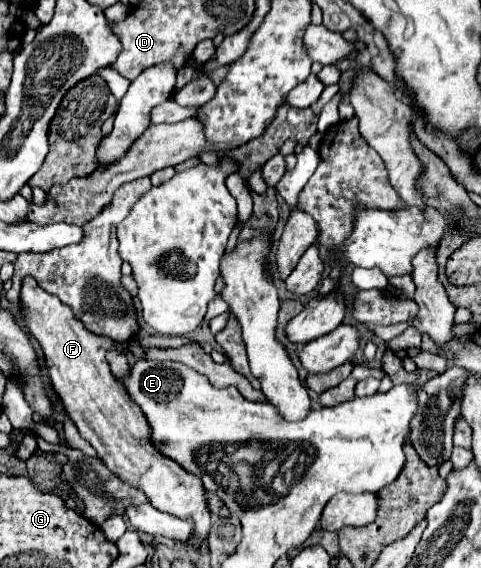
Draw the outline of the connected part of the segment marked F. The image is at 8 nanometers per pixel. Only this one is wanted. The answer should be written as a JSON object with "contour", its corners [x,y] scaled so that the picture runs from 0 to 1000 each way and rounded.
{"contour":[[[50,488],[46,495],[37,551],[58,583],[83,604],[108,681],[125,695],[166,766],[200,790],[204,805],[241,840],[249,840],[249,847],[299,864],[324,896],[403,917],[403,938],[383,956],[387,963],[428,963],[441,928],[428,861],[416,840],[399,840],[312,780],[316,755],[308,755],[295,720],[274,706],[258,678],[233,664],[216,629],[233,607],[249,604],[187,586],[166,565],[158,565],[158,555],[141,544],[141,537],[133,537],[116,519],[83,509],[67,488]]]}

